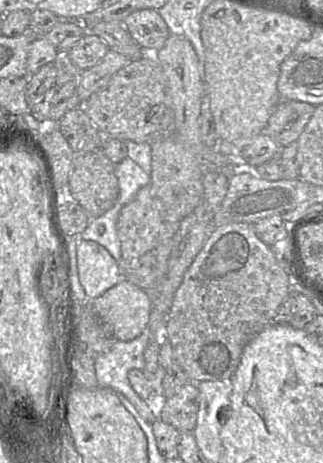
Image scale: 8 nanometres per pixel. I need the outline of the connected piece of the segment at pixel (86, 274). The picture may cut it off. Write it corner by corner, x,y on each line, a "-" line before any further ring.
82,240
77,244
80,282
90,299
96,299
122,280
120,264
101,244

